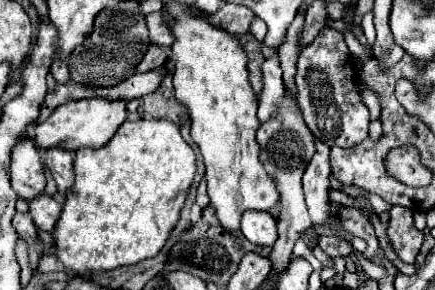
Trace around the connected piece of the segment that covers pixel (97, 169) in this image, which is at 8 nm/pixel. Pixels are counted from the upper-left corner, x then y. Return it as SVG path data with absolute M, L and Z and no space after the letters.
M125 120L103 148L79 148L75 184L53 230L55 256L75 274L115 270L157 256L179 220L195 170L195 152L171 120Z

